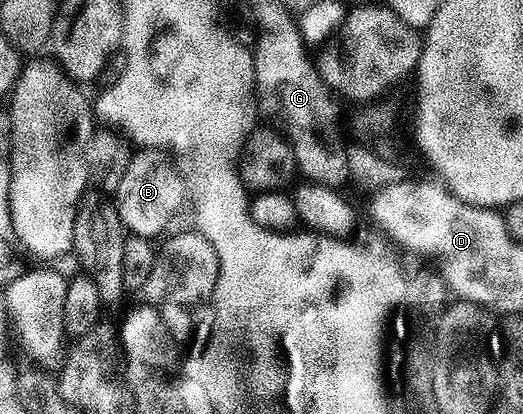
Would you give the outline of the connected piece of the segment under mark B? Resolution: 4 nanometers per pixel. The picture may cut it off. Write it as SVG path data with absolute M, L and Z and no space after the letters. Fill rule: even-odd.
M137 148L133 152L129 161L129 166L123 172L122 181L114 192L114 204L120 222L124 225L125 230L134 237L146 237L156 239L156 236L171 223L176 215L176 211L186 203L186 189L184 193L184 181L180 178L178 170L172 166L172 161L168 158L169 154L162 149Z

